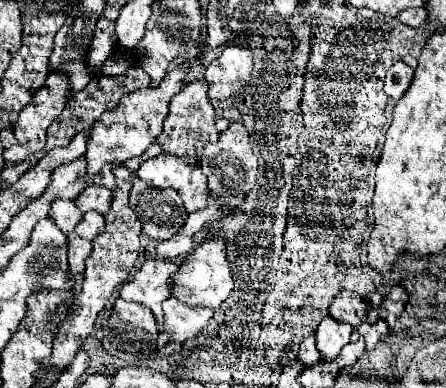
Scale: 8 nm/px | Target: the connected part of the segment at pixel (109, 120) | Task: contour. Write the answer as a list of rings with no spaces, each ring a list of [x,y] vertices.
[[[184,67],[168,71],[168,75],[162,79],[160,87],[156,87],[156,89],[148,87],[144,91],[128,93],[128,95],[124,95],[124,99],[120,99],[120,103],[112,111],[104,111],[104,115],[100,115],[100,119],[94,123],[92,135],[88,139],[88,151],[86,151],[88,175],[86,175],[86,183],[92,183],[94,175],[100,173],[104,163],[114,163],[114,161],[124,163],[132,157],[142,155],[148,149],[152,139],[156,139],[156,135],[160,135],[160,131],[162,131],[162,121],[168,117],[168,111],[170,111],[168,109],[170,99],[184,85],[182,83],[184,75],[186,75]]]

